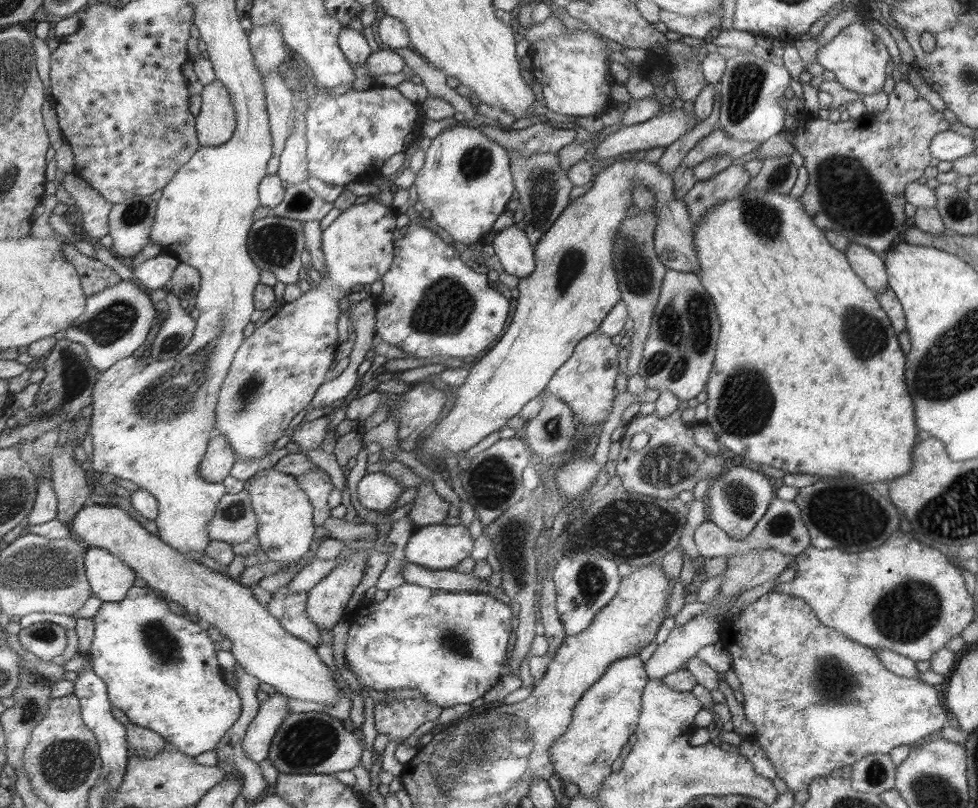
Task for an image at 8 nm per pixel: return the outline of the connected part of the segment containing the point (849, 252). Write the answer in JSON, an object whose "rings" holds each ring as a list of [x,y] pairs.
{"rings":[[[850,242],[844,253],[848,257],[853,271],[865,281],[872,292],[880,294],[882,290],[886,290],[889,276],[886,276],[884,260],[880,256],[876,256],[873,249],[869,249],[866,245]]]}

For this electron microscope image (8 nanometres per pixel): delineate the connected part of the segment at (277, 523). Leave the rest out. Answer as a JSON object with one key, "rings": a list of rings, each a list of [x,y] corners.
{"rings":[[[276,467],[256,472],[246,482],[245,488],[250,493],[258,517],[257,538],[263,558],[278,562],[280,566],[294,565],[309,554],[316,534],[314,507],[310,504],[309,496],[298,486],[295,476],[280,472]]]}

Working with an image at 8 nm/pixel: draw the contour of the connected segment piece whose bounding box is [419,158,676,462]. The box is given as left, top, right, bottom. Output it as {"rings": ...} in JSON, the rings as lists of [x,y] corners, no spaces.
{"rings":[[[619,158],[607,168],[597,171],[590,185],[573,195],[562,214],[557,216],[546,234],[535,244],[537,270],[519,280],[517,288],[520,290],[520,297],[516,300],[509,330],[486,356],[478,358],[469,366],[470,374],[462,382],[464,385],[457,387],[458,399],[452,411],[440,420],[430,435],[423,438],[419,451],[422,454],[428,453],[429,462],[436,462],[438,458],[444,460],[444,451],[457,454],[467,451],[508,424],[526,403],[537,398],[549,386],[553,376],[573,356],[577,344],[585,336],[598,331],[609,312],[622,301],[614,268],[614,243],[621,222],[628,216],[628,208],[632,206],[632,180],[636,180],[656,196],[660,195],[660,208],[674,202],[672,194],[676,190],[672,188],[675,186],[672,184],[672,176],[662,172],[656,163],[634,158]]]}

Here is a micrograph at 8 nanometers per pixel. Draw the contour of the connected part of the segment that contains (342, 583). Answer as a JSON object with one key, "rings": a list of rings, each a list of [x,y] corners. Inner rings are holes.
{"rings":[[[354,551],[354,553],[348,559],[342,559],[332,573],[326,575],[310,592],[307,592],[307,617],[320,631],[332,630],[338,624],[338,620],[342,620],[344,608],[353,598],[354,588],[360,586],[360,578],[365,575],[369,551]]]}

